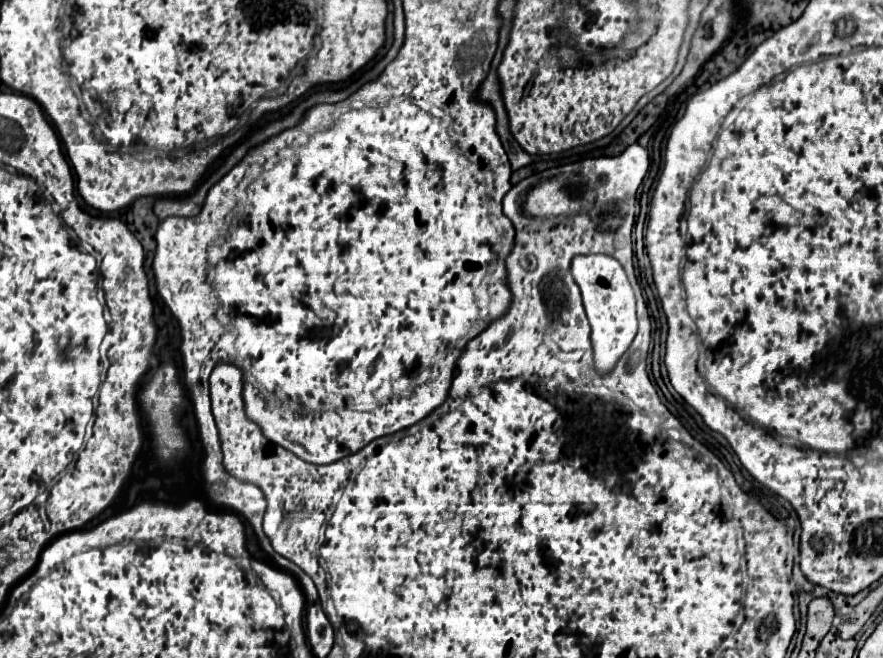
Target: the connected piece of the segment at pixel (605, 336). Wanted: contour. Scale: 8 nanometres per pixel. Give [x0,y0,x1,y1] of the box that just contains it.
[571,254,637,372]

